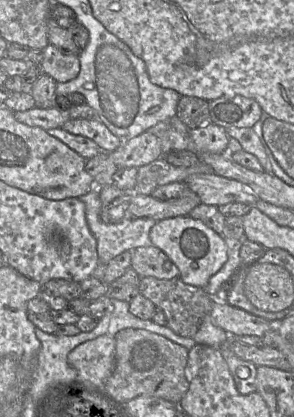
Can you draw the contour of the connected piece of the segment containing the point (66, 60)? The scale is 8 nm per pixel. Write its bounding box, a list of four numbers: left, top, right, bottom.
[41,43,80,83]

